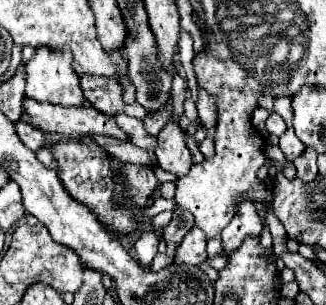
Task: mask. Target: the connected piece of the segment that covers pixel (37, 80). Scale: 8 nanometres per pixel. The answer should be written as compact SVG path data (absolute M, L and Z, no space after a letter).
M41 46L25 64L25 70L25 94L29 98L59 106L83 106L85 98L79 86L79 76L71 68L71 54L51 52Z

